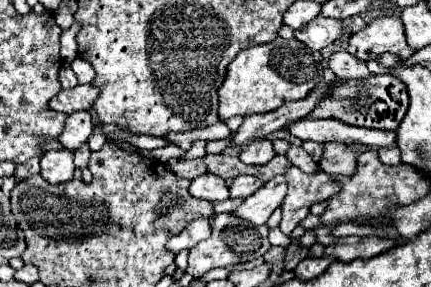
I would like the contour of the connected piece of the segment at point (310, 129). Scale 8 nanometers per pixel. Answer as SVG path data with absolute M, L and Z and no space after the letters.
M302 119L290 123L286 131L300 141L316 141L316 143L344 143L344 145L368 145L372 149L392 147L396 141L394 131L374 131L366 127L346 125L338 119Z

